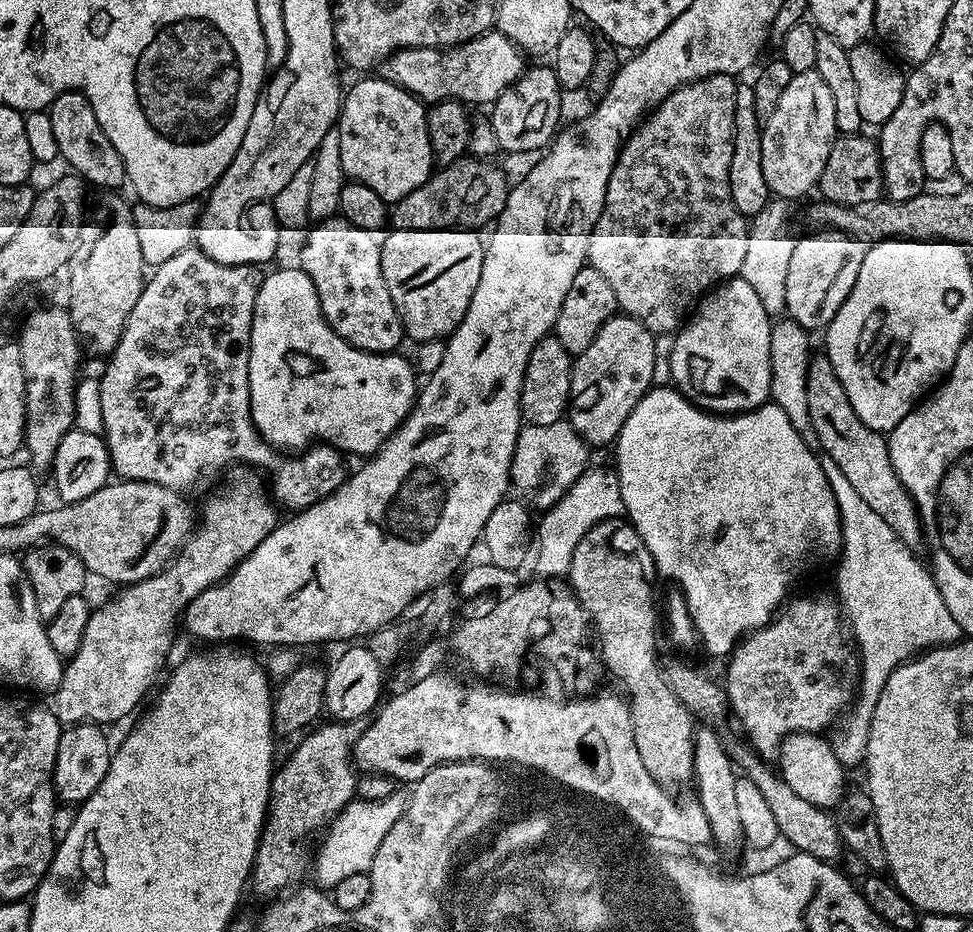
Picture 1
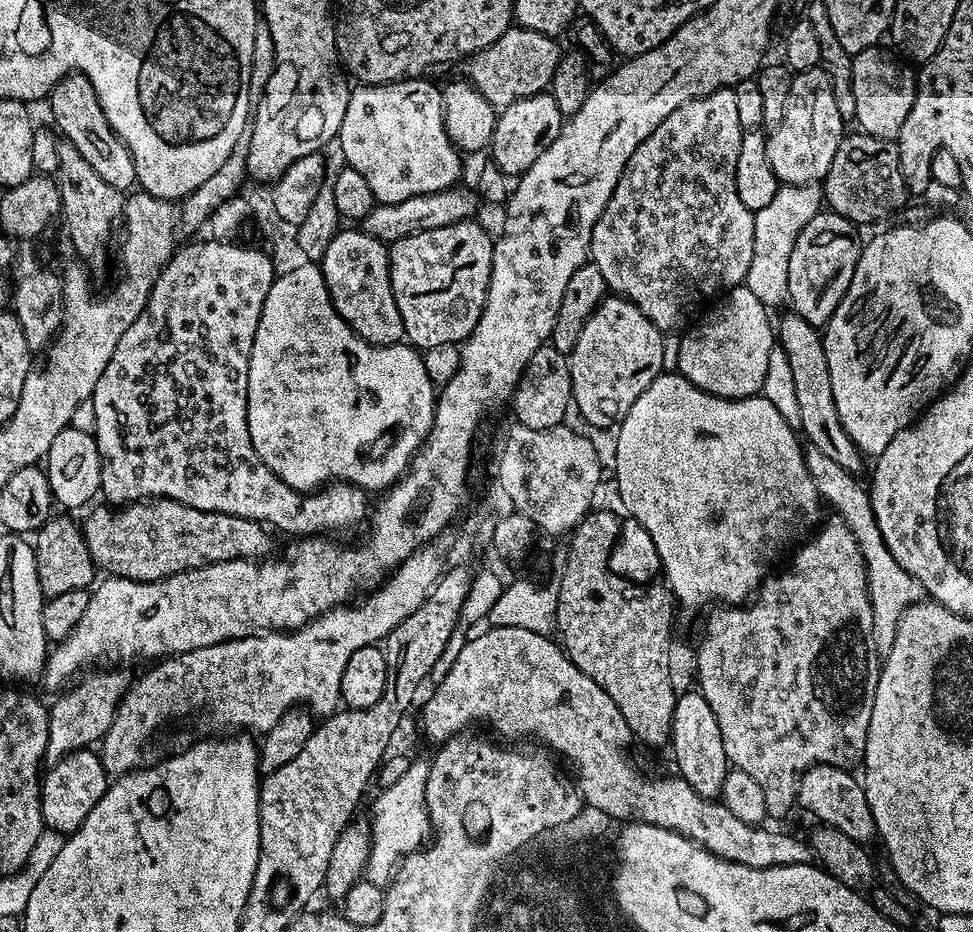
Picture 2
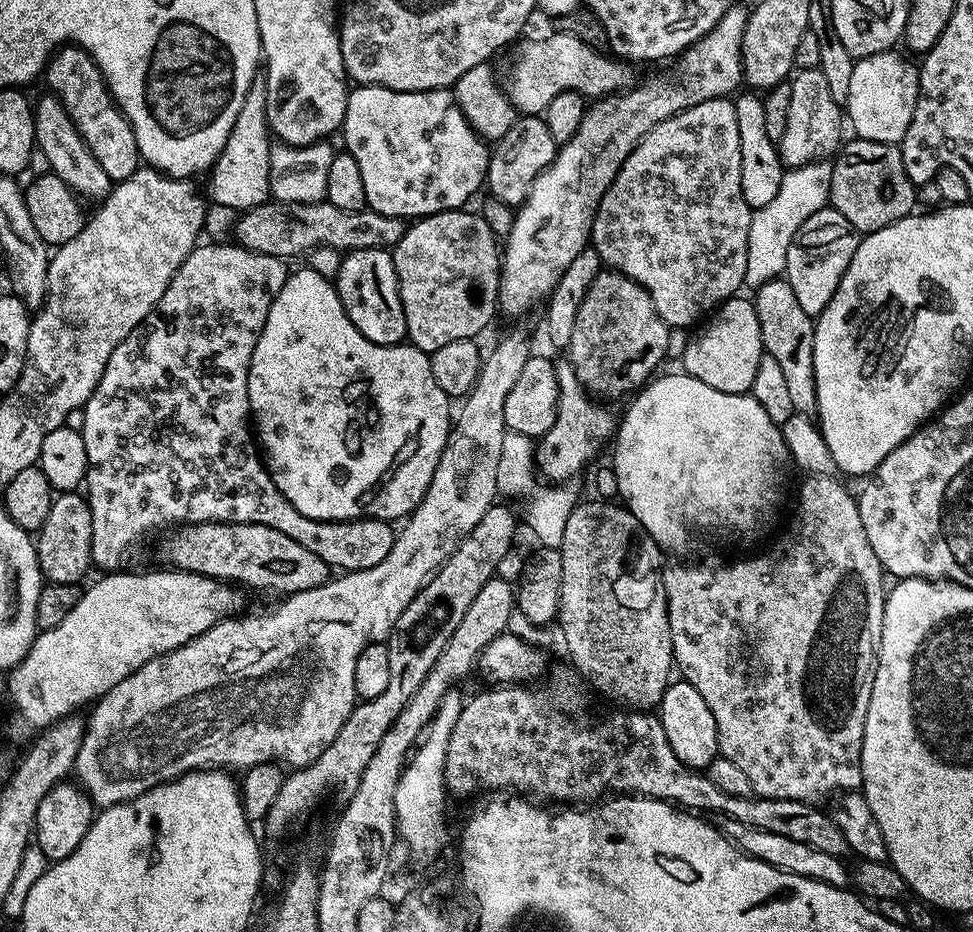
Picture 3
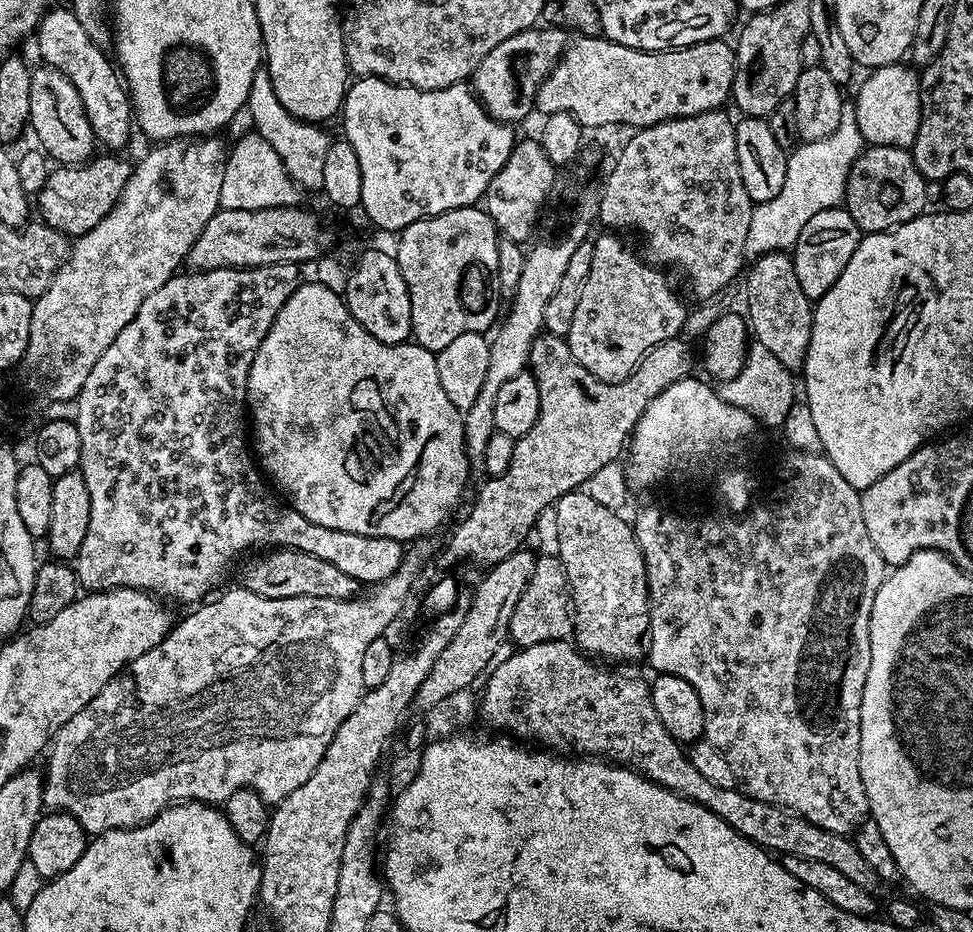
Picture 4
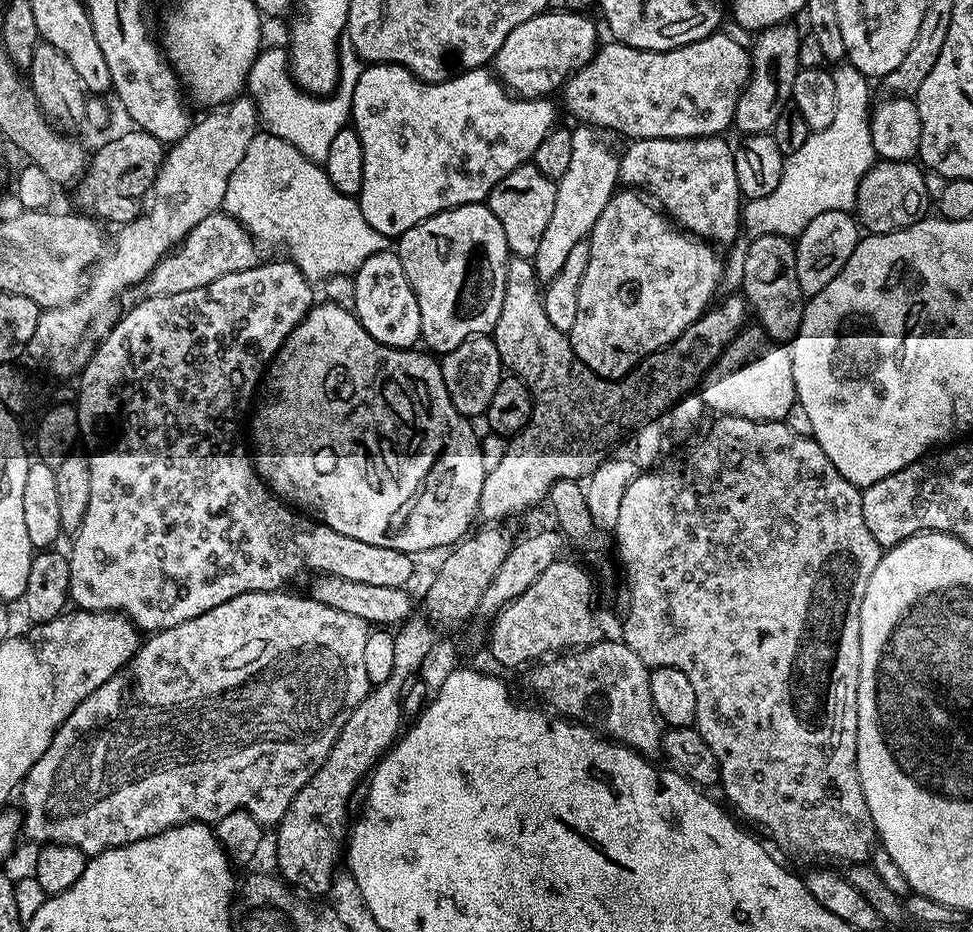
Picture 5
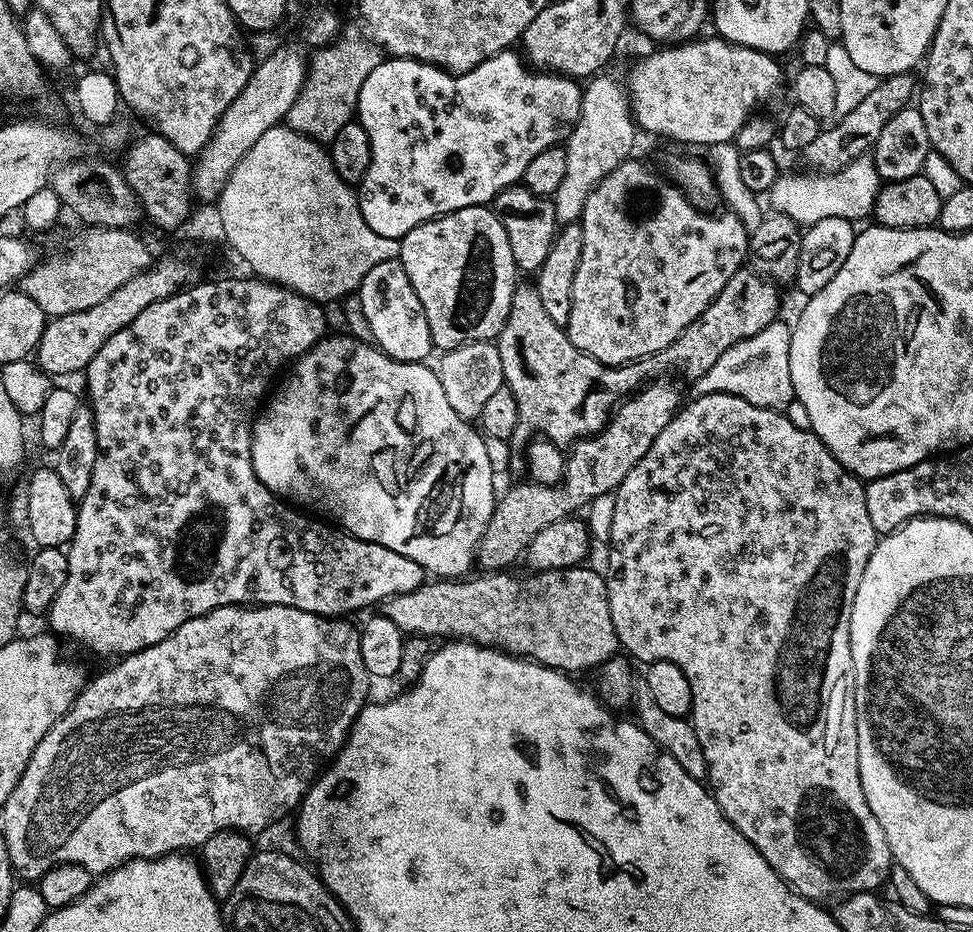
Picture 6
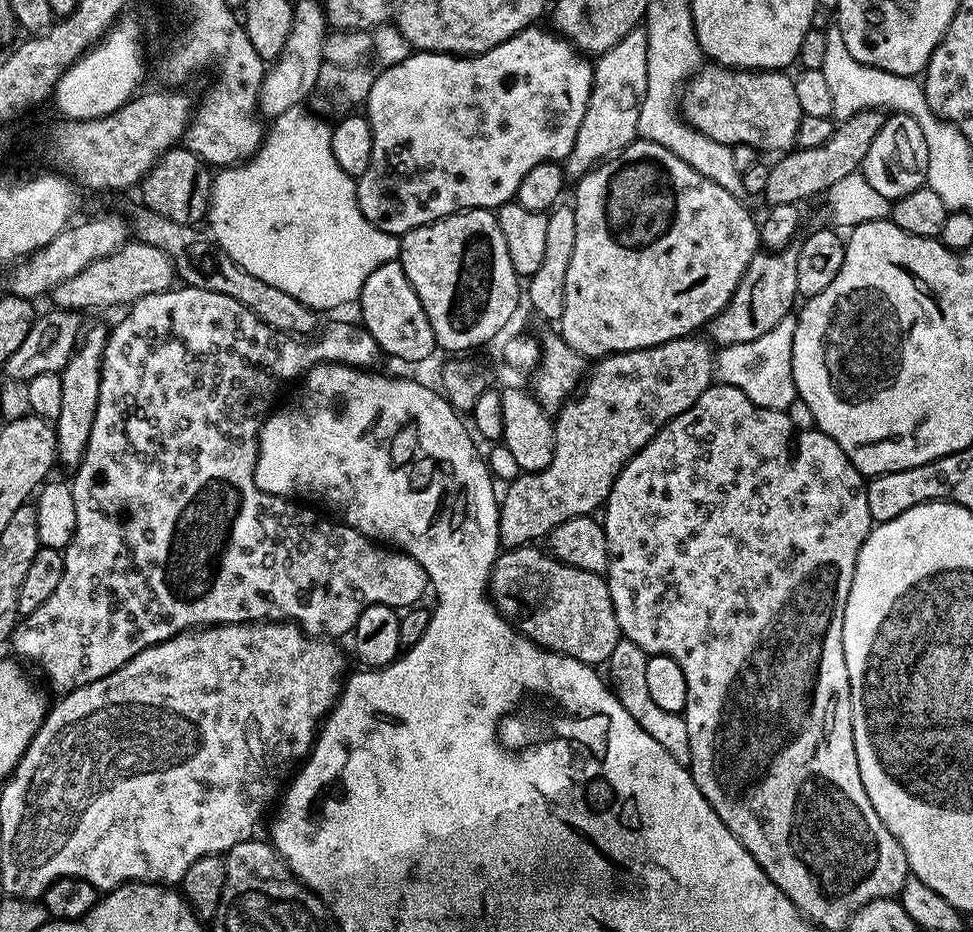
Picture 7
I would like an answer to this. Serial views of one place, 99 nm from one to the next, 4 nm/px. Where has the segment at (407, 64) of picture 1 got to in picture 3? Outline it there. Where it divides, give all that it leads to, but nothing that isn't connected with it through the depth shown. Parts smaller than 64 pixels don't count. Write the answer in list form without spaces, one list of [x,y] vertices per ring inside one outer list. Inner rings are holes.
[[[549,32],[545,40],[524,38],[515,45],[517,48],[512,56],[512,65],[508,68],[506,91],[517,113],[540,116],[546,106],[550,106],[550,102],[554,102],[554,98],[563,92],[576,92],[585,98],[603,98],[632,87],[634,77],[631,63],[605,54],[599,48],[586,46],[586,42],[578,42],[578,38],[565,32]]]

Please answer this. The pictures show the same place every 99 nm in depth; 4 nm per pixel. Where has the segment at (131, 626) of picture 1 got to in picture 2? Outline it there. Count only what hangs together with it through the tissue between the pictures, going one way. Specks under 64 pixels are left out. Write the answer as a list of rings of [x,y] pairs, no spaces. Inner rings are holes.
[[[116,668],[110,674],[90,674],[82,679],[72,690],[65,689],[54,704],[49,707],[48,734],[46,734],[46,752],[44,764],[57,764],[63,756],[79,748],[92,748],[104,739],[110,728],[117,706],[132,681],[123,668]]]

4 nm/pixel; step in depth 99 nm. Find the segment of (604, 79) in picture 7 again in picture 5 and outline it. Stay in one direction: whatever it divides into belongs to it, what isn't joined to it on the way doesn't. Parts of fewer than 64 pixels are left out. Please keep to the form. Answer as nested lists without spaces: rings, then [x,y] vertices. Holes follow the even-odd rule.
[[[580,124],[572,128],[573,146],[570,166],[566,174],[556,181],[556,197],[554,198],[554,215],[542,234],[542,243],[534,257],[536,277],[547,282],[562,270],[562,262],[570,254],[571,248],[587,240],[592,234],[594,222],[598,222],[598,214],[606,210],[606,202],[620,184],[620,156],[604,141],[605,133],[591,124]]]

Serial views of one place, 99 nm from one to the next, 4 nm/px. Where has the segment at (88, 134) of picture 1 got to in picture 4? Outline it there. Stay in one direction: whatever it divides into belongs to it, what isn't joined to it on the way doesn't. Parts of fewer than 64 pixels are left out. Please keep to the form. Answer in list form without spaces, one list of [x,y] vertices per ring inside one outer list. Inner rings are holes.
[[[53,6],[40,19],[40,26],[34,33],[34,41],[40,47],[40,56],[45,65],[56,68],[74,82],[74,90],[78,90],[78,98],[82,98],[82,106],[86,110],[86,118],[90,122],[92,132],[97,141],[108,150],[124,150],[128,144],[128,135],[134,132],[134,113],[132,98],[118,71],[117,65],[110,59],[109,53],[99,48],[82,22],[72,13],[71,7]]]

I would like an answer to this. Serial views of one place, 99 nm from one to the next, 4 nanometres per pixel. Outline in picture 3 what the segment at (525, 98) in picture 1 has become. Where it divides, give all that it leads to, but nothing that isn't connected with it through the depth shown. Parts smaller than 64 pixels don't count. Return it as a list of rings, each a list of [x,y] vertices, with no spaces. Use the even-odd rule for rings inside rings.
[[[521,115],[514,126],[510,126],[510,130],[506,130],[506,134],[502,134],[502,138],[491,145],[486,177],[487,191],[492,191],[489,193],[497,200],[513,206],[520,205],[528,197],[534,178],[538,178],[538,174],[542,174],[542,170],[546,170],[550,162],[554,162],[557,151],[558,146],[554,138],[550,138],[550,130],[544,119],[540,116]]]

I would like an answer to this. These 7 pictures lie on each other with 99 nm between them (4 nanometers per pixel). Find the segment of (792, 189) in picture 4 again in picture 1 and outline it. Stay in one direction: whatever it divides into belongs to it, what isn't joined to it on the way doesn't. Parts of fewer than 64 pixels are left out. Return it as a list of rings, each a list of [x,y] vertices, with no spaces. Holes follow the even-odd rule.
[[[772,198],[757,216],[751,217],[746,258],[738,273],[758,294],[762,310],[766,310],[770,318],[783,317],[786,312],[786,278],[790,267],[790,254],[794,254],[797,242],[797,237],[788,233],[788,219],[792,216],[788,208],[791,208],[789,201]]]

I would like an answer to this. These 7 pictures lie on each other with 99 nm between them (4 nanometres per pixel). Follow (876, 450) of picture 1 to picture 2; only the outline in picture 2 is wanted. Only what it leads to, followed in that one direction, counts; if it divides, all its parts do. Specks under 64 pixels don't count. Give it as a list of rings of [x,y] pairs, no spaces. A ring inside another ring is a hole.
[[[791,310],[785,312],[780,324],[778,320],[778,346],[790,362],[790,374],[794,374],[794,395],[798,398],[798,414],[802,418],[799,431],[811,447],[822,450],[822,454],[838,462],[842,470],[859,473],[862,453],[846,434],[834,406],[834,390],[830,390],[830,366],[826,362],[823,335],[817,325],[806,322],[806,318]]]

